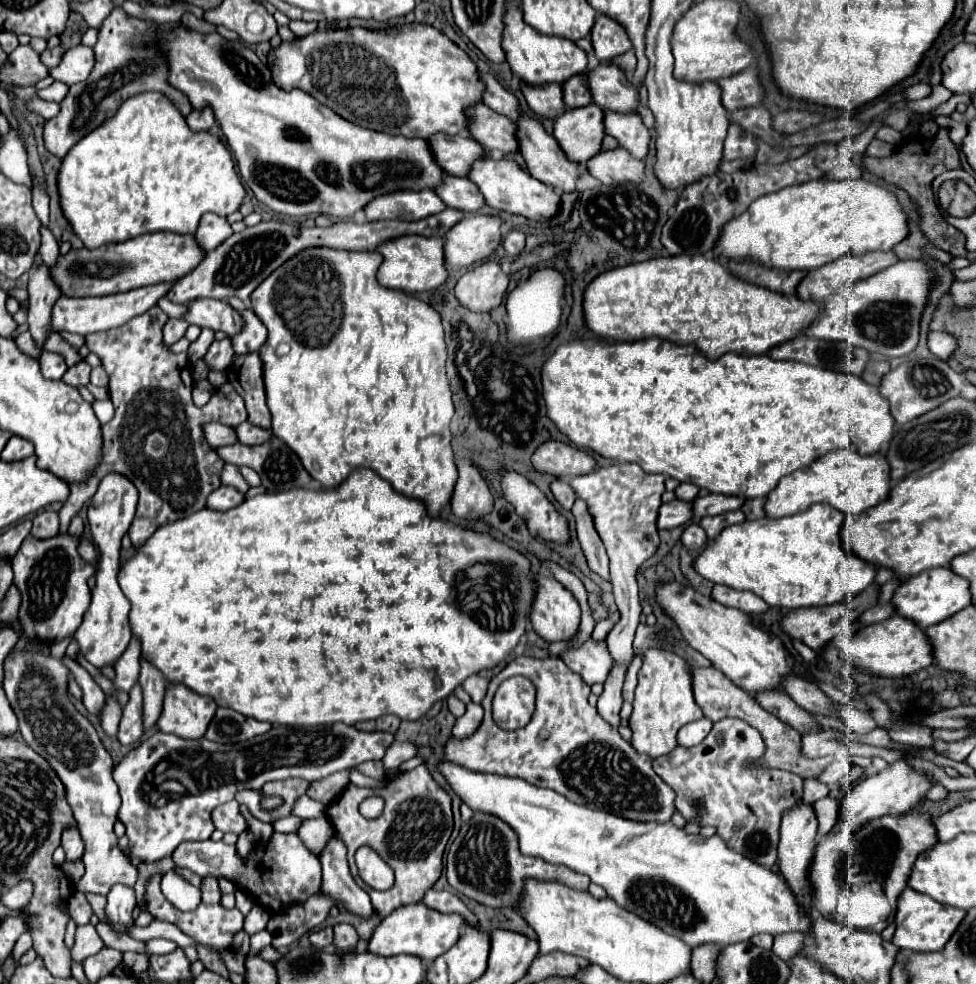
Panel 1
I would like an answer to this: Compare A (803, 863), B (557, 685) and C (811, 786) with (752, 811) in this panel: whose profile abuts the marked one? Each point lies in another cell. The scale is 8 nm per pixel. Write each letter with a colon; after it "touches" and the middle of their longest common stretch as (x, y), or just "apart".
A: touches (779, 828)
B: touches (666, 783)
C: touches (801, 789)

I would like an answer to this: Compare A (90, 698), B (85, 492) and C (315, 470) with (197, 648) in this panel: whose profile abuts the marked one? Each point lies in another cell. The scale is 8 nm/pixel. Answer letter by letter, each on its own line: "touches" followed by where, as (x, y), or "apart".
A: apart
B: touches (170, 523)
C: touches (390, 485)

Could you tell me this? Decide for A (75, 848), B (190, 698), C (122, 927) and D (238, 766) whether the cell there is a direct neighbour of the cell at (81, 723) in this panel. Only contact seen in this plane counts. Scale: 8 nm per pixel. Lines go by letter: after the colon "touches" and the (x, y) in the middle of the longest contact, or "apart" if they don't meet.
A: touches (82, 841)
B: apart
C: touches (119, 884)
D: touches (118, 792)

